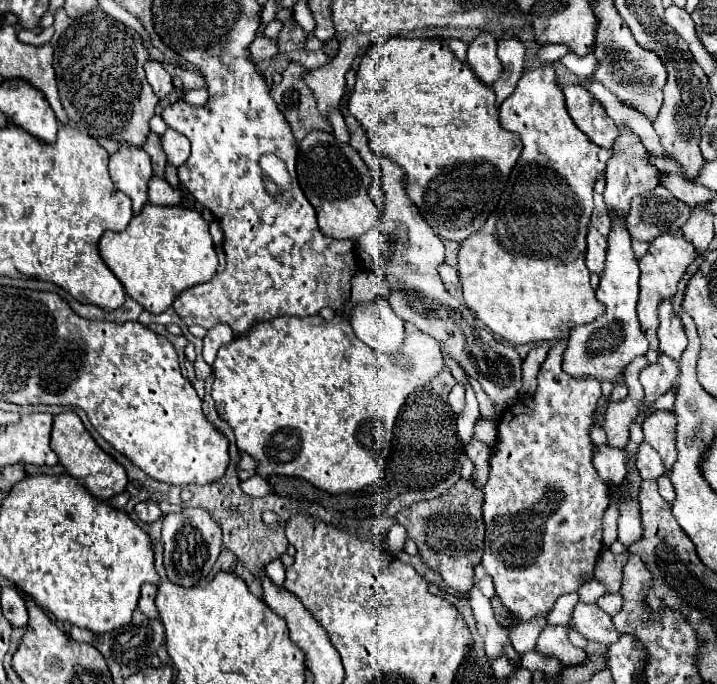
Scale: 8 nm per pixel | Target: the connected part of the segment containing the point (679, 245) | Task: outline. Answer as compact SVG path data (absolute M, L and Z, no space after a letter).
M664 233L664 235L658 235L652 243L650 243L650 249L648 253L638 261L640 265L640 299L638 299L638 319L640 319L640 325L642 325L642 331L650 343L650 349L646 353L646 359L648 363L656 363L658 359L658 337L656 337L656 329L658 329L658 305L660 301L668 299L668 297L674 297L677 292L678 281L682 279L684 271L688 269L688 265L692 264L694 257L698 257L696 253L696 247L686 241L684 237L680 235L670 235L670 233Z

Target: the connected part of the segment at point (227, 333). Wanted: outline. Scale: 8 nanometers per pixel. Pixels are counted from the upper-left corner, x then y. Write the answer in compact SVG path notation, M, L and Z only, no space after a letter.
M216 325L216 329L210 329L204 337L204 349L202 349L202 355L204 355L204 361L212 363L216 359L216 351L230 343L232 341L232 331L226 327L226 325Z

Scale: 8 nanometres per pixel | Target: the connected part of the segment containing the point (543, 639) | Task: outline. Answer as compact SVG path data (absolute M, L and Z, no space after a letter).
M548 623L538 635L534 651L538 651L540 655L546 655L546 657L554 657L554 659L562 661L564 665L582 663L586 659L586 653L582 649L572 647L566 633L568 633L566 627Z

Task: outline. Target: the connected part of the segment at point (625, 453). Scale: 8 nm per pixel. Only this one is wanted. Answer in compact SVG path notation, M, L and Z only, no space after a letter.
M640 417L640 421L634 421L630 425L630 441L624 449L614 449L608 445L594 447L594 465L600 477L612 487L612 491L622 483L626 475L626 463L632 455L636 455L640 443L644 441L642 437L642 421L646 417Z

